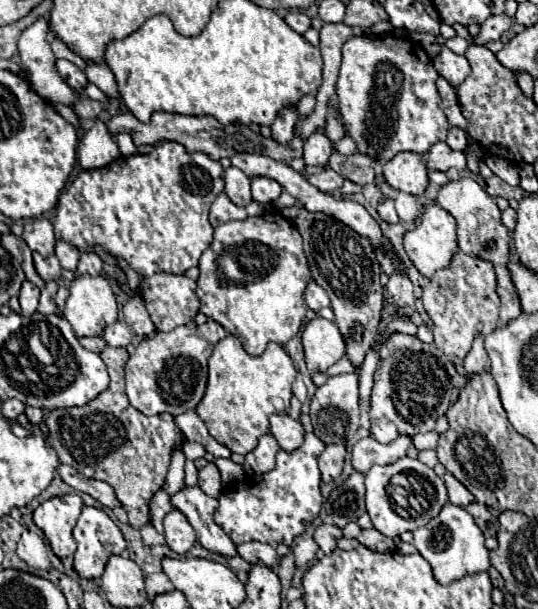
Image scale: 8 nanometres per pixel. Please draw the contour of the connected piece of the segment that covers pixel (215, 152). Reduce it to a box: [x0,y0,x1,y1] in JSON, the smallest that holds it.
[107,111,303,161]

